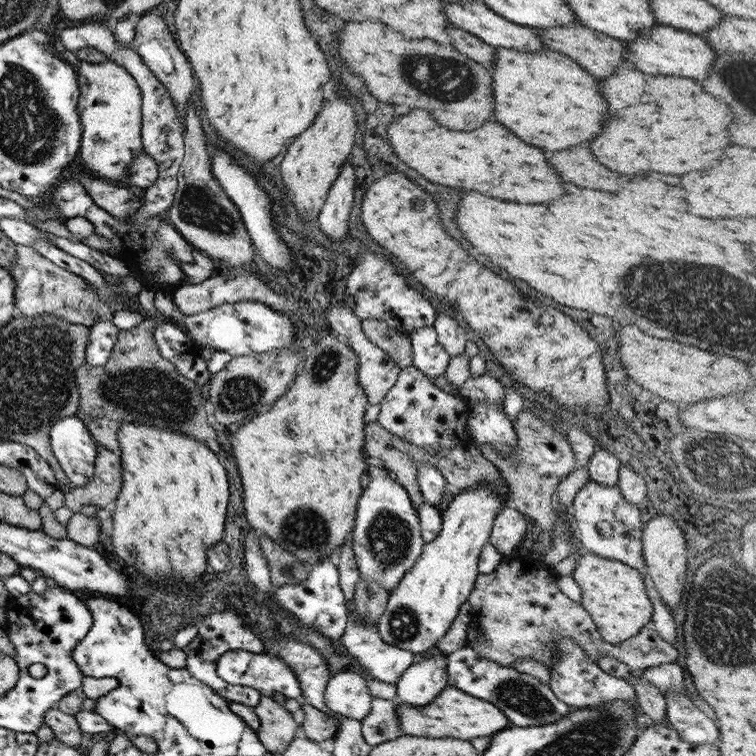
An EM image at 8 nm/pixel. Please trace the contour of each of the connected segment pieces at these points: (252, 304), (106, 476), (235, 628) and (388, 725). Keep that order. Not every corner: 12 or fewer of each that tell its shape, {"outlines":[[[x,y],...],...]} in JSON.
{"outlines":[[[172,292],[157,314],[183,324],[198,348],[231,357],[282,351],[291,320],[256,301],[185,316]],[[96,444],[95,470],[64,494],[73,513],[104,507],[120,489],[120,457]],[[233,609],[203,617],[182,648],[184,669],[227,701],[253,708],[255,688],[216,675],[224,652],[263,653]],[[372,698],[359,724],[372,748],[403,736],[397,703]]]}

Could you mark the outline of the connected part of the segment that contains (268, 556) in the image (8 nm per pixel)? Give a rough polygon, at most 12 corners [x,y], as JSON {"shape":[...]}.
{"shape":[[259,536],[273,586],[300,586],[310,566]]}

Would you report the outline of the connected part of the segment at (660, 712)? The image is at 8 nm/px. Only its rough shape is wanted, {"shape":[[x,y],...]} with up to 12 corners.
{"shape":[[643,670],[624,678],[636,696],[638,710],[647,722],[666,721],[664,696],[640,677]]}

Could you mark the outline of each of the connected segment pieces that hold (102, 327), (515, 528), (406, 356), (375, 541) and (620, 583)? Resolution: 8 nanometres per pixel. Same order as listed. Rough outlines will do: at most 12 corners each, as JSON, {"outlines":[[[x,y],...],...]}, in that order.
{"outlines":[[[107,320],[88,326],[84,360],[105,364],[118,328]],[[503,506],[487,543],[509,557],[525,530],[523,515]],[[363,320],[367,340],[400,369],[411,364],[410,339],[385,321]],[[369,466],[351,530],[361,579],[388,594],[424,542],[407,491]],[[584,551],[571,577],[606,643],[651,620],[641,576]]]}

